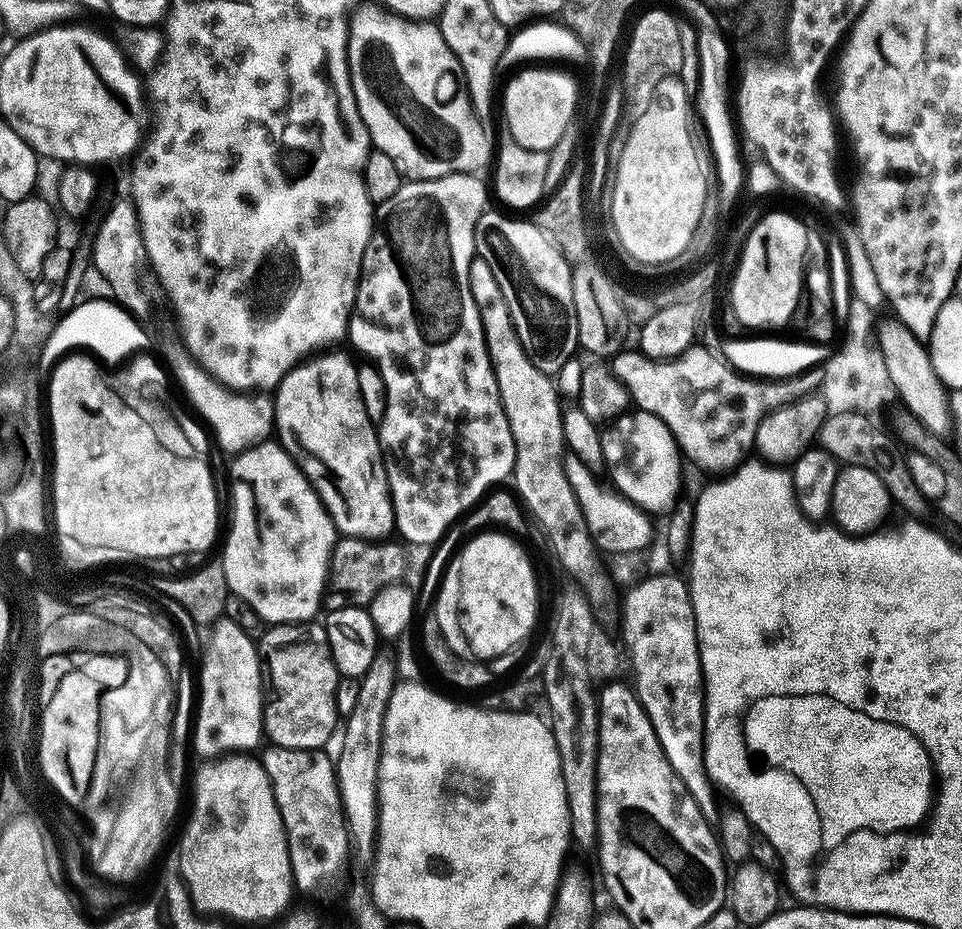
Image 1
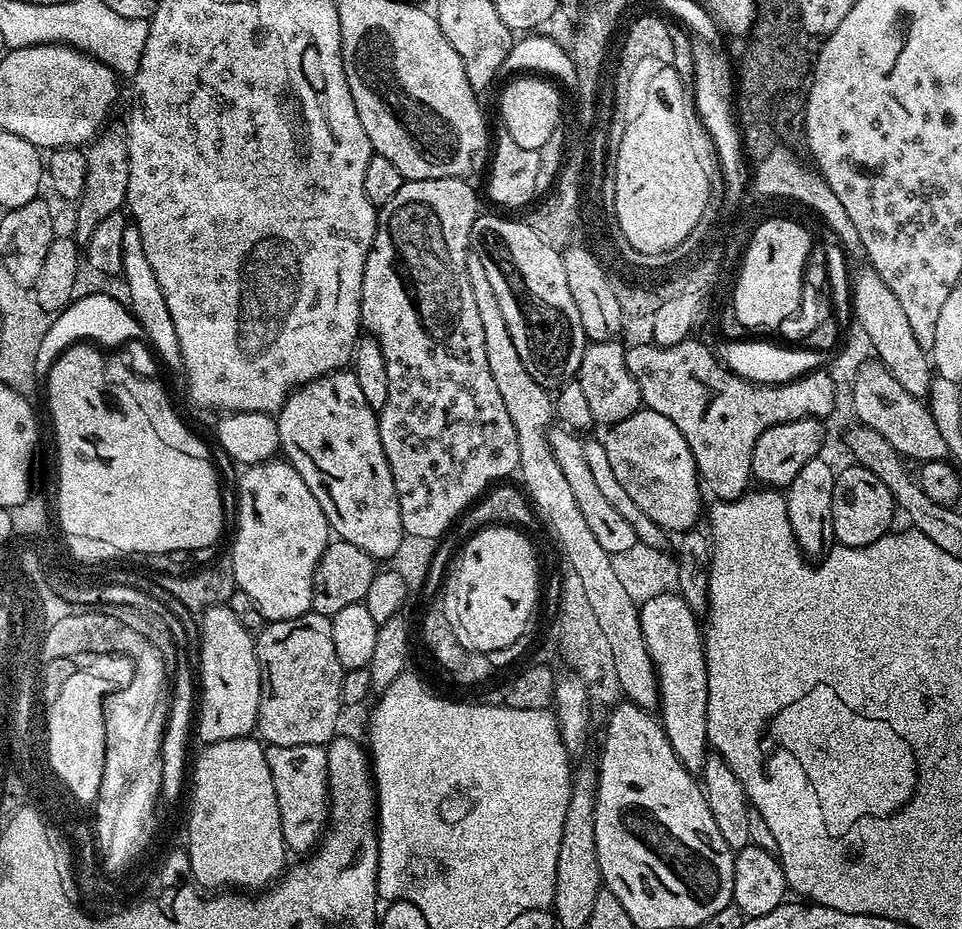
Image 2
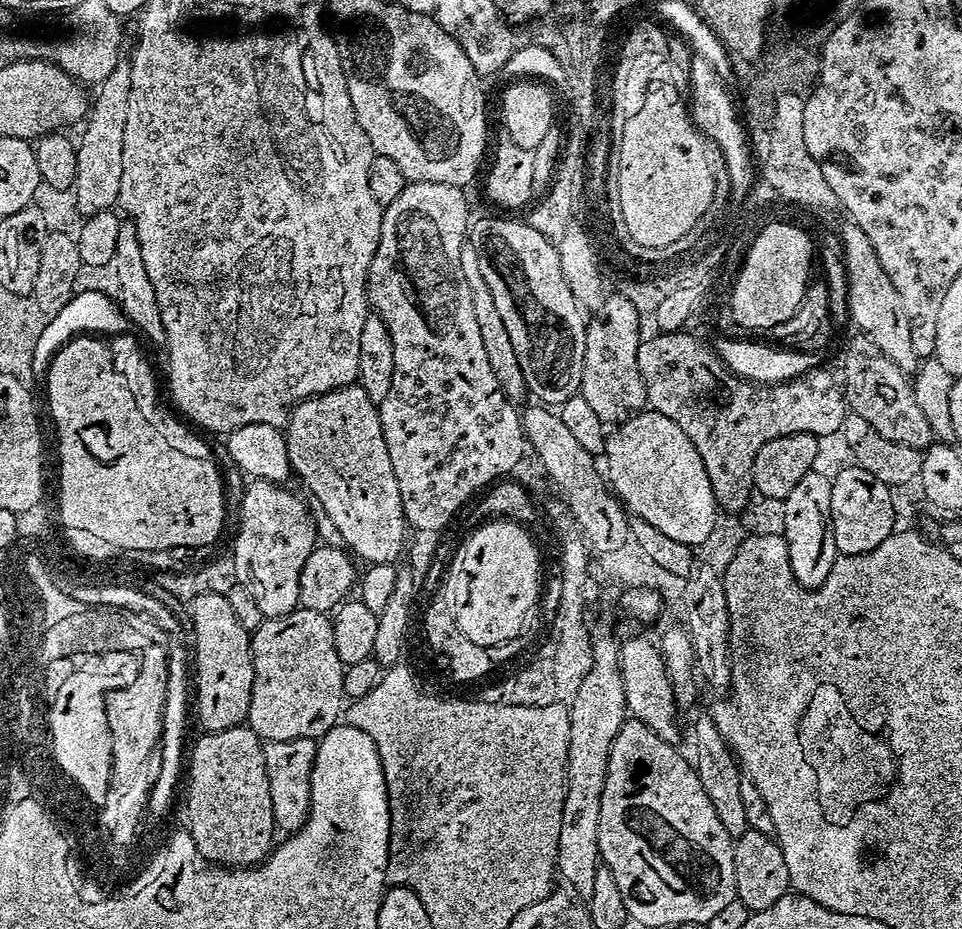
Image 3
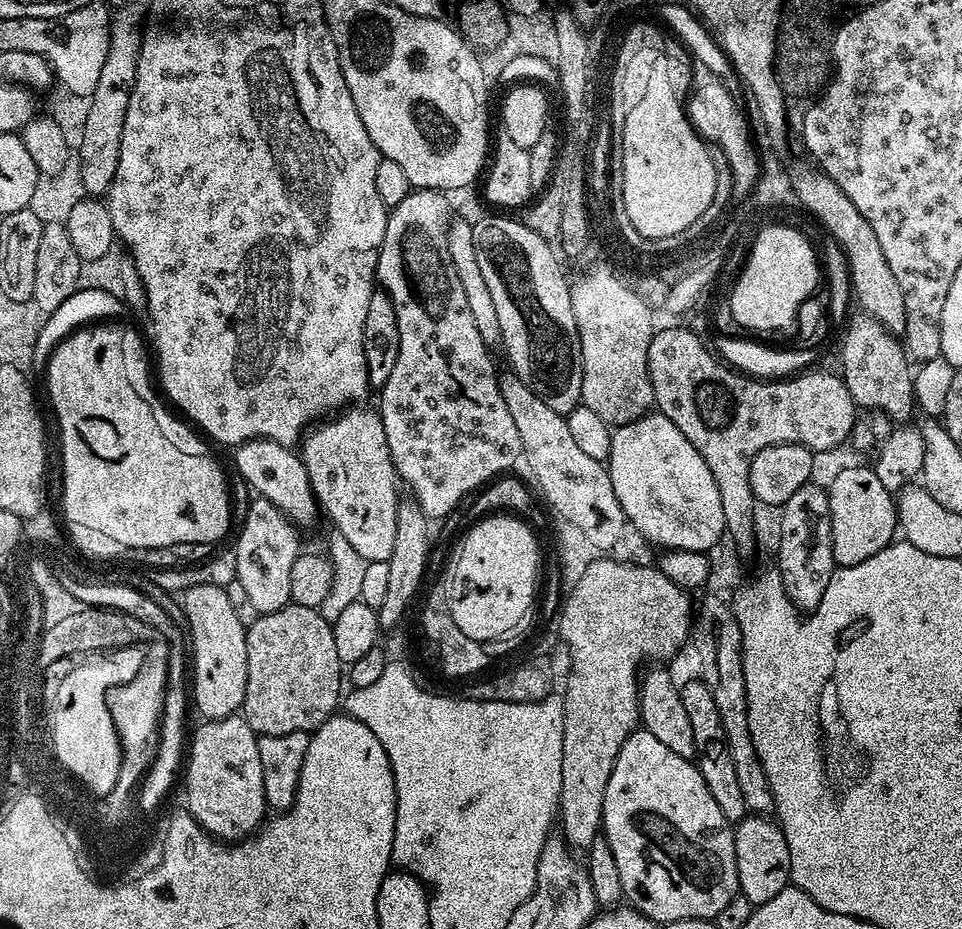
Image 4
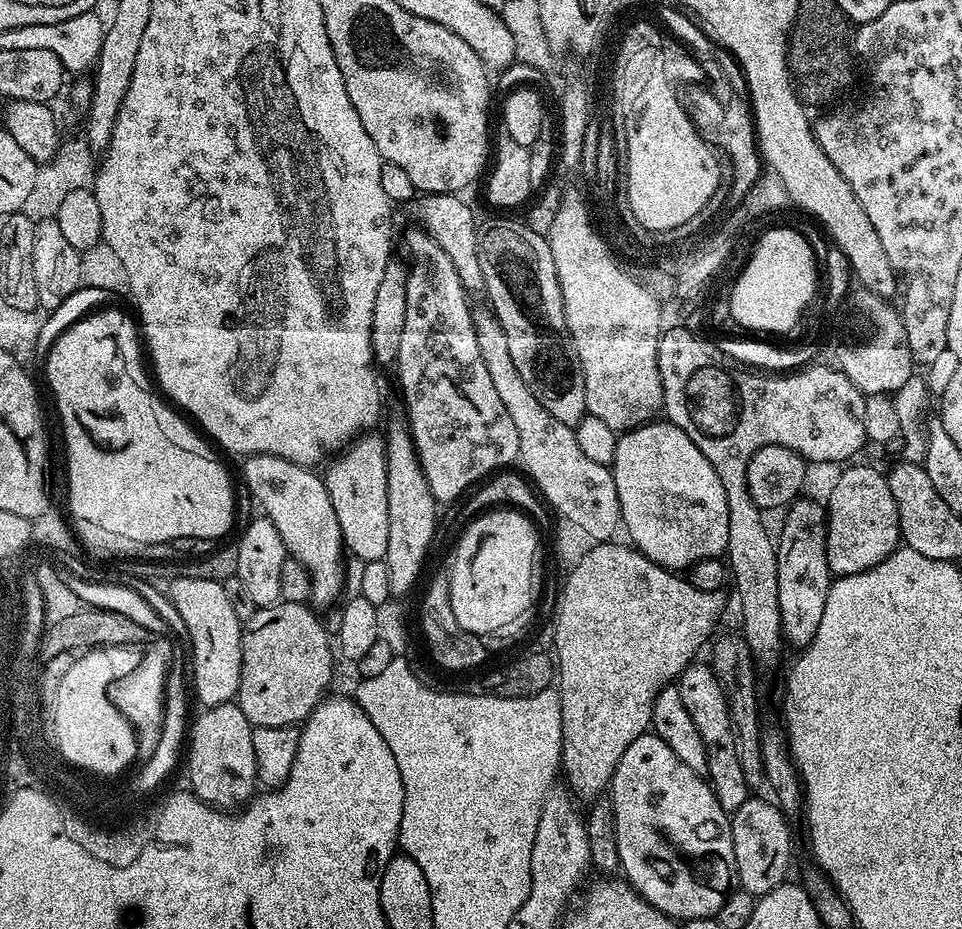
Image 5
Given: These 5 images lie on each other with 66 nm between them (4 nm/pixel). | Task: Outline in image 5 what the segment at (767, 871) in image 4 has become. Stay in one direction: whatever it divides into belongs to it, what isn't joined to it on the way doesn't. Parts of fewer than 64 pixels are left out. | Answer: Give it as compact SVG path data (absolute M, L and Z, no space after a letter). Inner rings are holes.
M749 796L738 810L731 813L730 819L737 879L741 889L757 898L772 892L785 881L790 864L792 838L787 817L773 801L768 802L762 796Z

